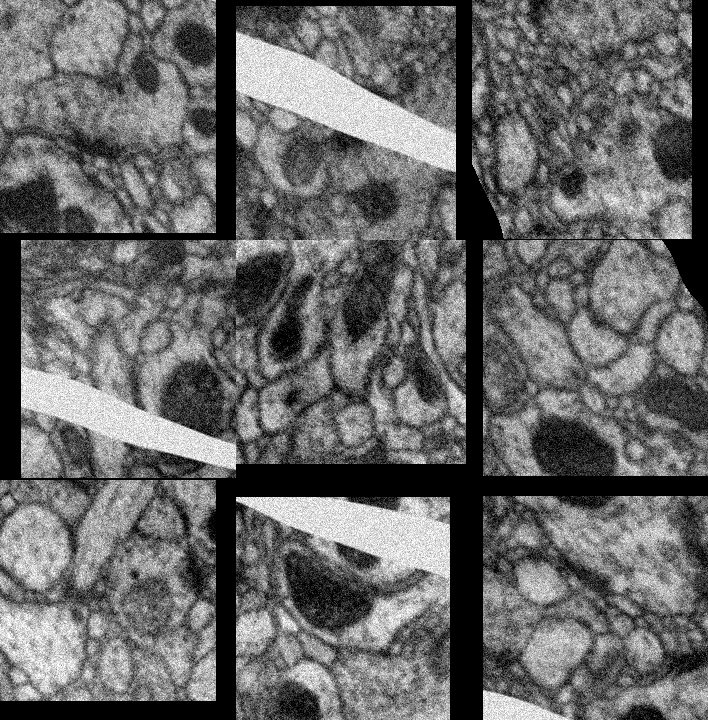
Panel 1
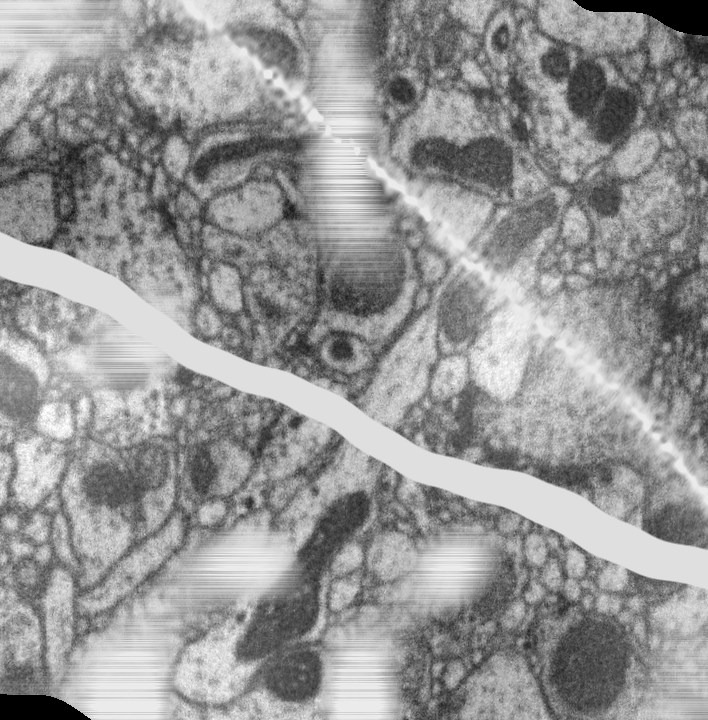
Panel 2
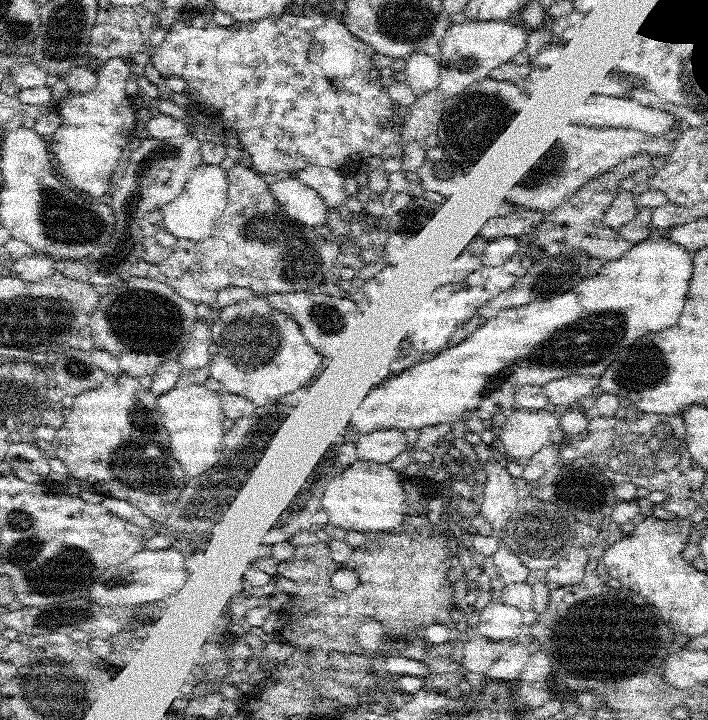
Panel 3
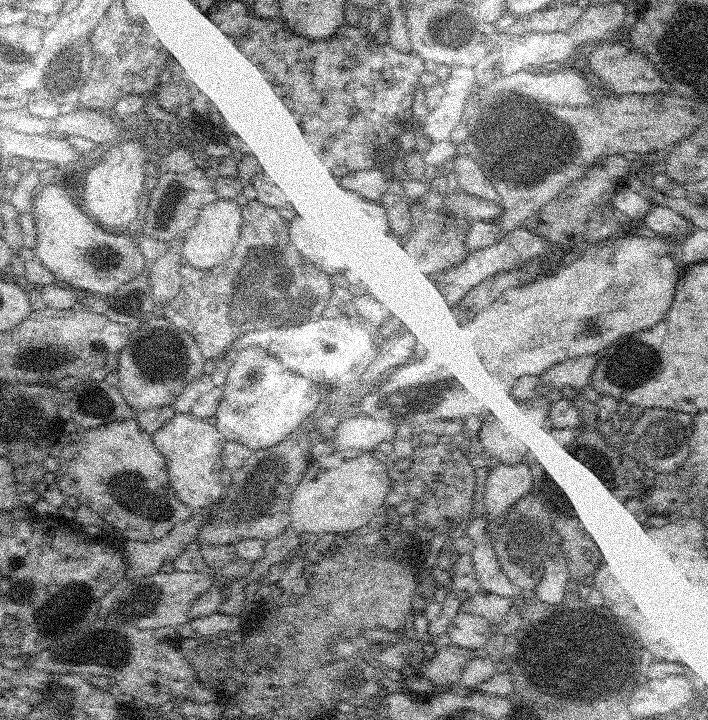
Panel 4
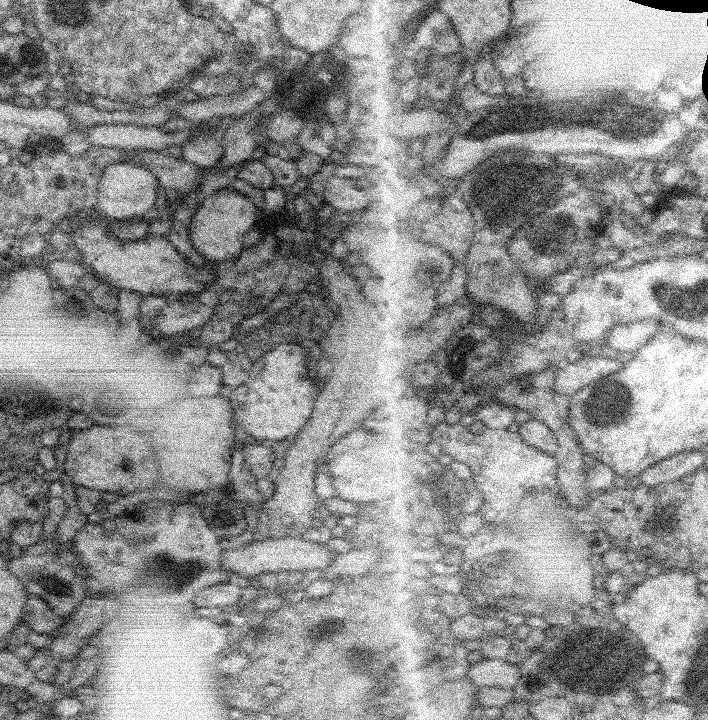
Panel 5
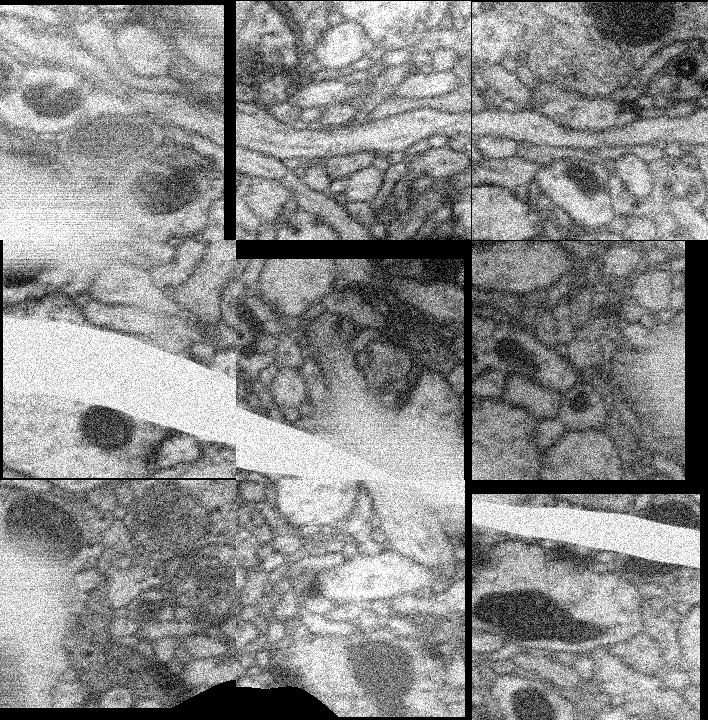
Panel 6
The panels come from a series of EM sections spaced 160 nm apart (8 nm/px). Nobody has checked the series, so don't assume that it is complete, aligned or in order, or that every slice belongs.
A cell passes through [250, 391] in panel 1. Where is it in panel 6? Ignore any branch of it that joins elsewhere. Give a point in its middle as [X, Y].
[139, 321]

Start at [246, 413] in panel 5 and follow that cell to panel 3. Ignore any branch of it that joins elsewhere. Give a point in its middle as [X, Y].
[261, 356]

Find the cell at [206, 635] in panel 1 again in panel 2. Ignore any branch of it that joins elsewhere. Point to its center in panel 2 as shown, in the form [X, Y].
[388, 592]

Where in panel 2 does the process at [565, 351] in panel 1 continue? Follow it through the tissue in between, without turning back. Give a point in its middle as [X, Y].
[101, 495]

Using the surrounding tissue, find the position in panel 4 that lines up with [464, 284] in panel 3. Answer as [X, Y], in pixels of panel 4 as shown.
[468, 258]

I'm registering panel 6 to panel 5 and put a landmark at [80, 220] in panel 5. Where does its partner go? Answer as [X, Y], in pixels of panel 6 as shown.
[629, 215]

